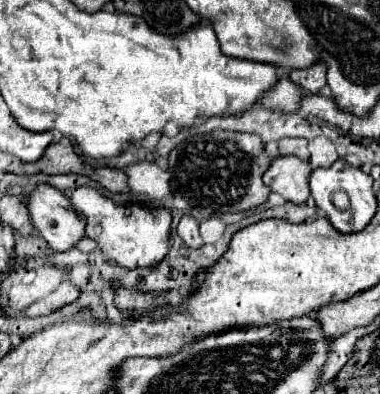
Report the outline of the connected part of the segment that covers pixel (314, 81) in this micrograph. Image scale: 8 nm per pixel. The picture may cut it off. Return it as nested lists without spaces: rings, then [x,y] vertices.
[[[317,61],[313,63],[311,67],[305,67],[305,69],[293,69],[289,73],[289,79],[297,85],[301,85],[305,91],[309,93],[317,93],[327,81],[325,81],[325,73],[327,73],[327,67],[323,61]]]

